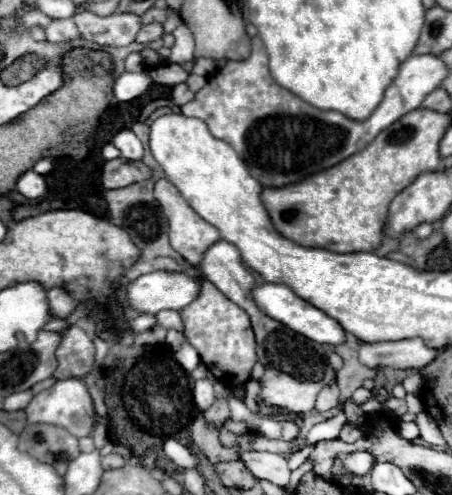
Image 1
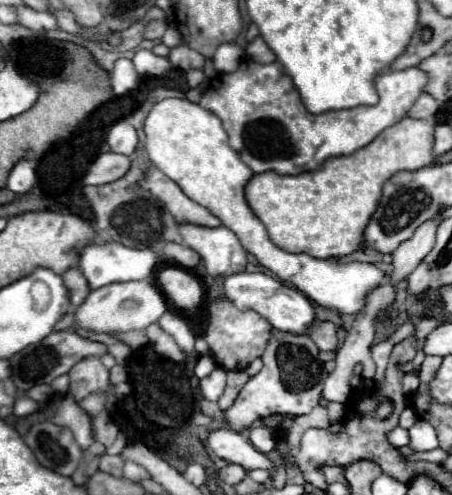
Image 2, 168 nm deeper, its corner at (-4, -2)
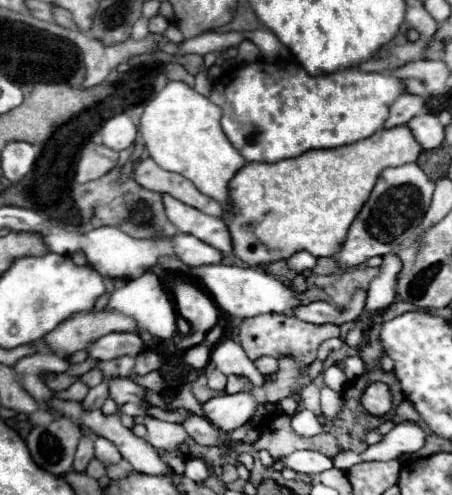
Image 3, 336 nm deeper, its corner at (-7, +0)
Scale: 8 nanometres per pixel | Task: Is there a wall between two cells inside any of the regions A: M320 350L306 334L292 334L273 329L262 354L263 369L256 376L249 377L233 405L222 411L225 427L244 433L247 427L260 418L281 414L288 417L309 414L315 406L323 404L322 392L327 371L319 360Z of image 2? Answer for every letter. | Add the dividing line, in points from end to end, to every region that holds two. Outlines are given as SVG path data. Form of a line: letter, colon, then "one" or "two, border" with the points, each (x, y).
A: one

